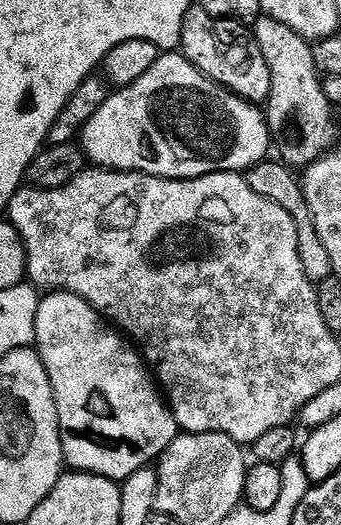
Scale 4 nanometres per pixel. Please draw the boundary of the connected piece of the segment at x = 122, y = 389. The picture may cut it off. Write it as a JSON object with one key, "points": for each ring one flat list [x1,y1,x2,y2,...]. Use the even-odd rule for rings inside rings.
{"points":[[50,291,42,295,37,306,33,338,55,394,61,445,70,469,124,482,139,469,150,467,179,435,177,420,138,349,130,346,126,337,110,327,106,317,83,298,70,292]]}

